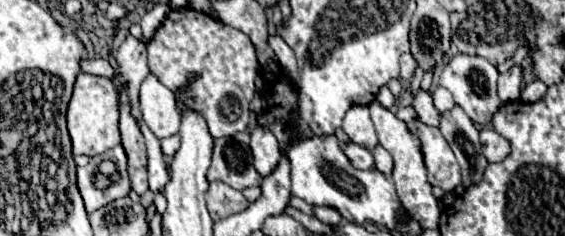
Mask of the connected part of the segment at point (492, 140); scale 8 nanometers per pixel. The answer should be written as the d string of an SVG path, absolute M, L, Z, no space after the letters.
M495 129L481 131L481 147L483 147L483 155L487 157L489 163L503 161L503 157L507 157L507 153L511 151L509 141L505 137L501 137Z

